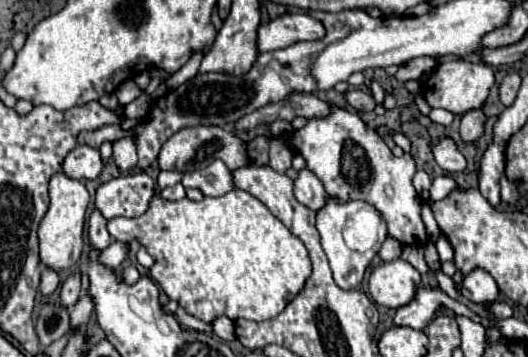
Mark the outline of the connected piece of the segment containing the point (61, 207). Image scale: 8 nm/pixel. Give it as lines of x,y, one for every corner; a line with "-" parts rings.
55,173
49,181
49,209
39,223
39,259
41,265
61,273
69,269
79,257
83,249
83,227
85,227
85,213
89,205
89,193
83,181
73,181
63,173

